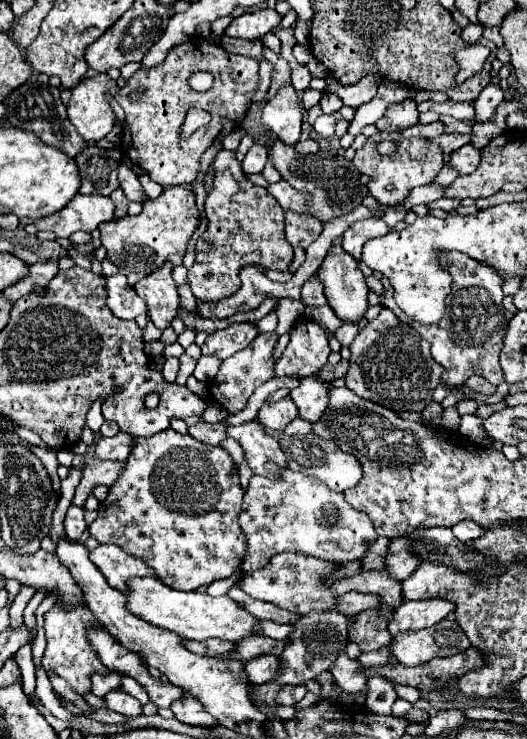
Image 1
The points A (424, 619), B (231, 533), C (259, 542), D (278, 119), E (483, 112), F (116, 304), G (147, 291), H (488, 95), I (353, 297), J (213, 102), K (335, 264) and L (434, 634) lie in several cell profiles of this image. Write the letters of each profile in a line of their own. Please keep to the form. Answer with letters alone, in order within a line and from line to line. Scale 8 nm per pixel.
A
B
C
D
E H
F
G
I K
J
L

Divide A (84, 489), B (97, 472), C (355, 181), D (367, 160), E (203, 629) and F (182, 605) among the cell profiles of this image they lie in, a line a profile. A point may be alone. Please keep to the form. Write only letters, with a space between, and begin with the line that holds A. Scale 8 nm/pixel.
A B
C
D
E F

